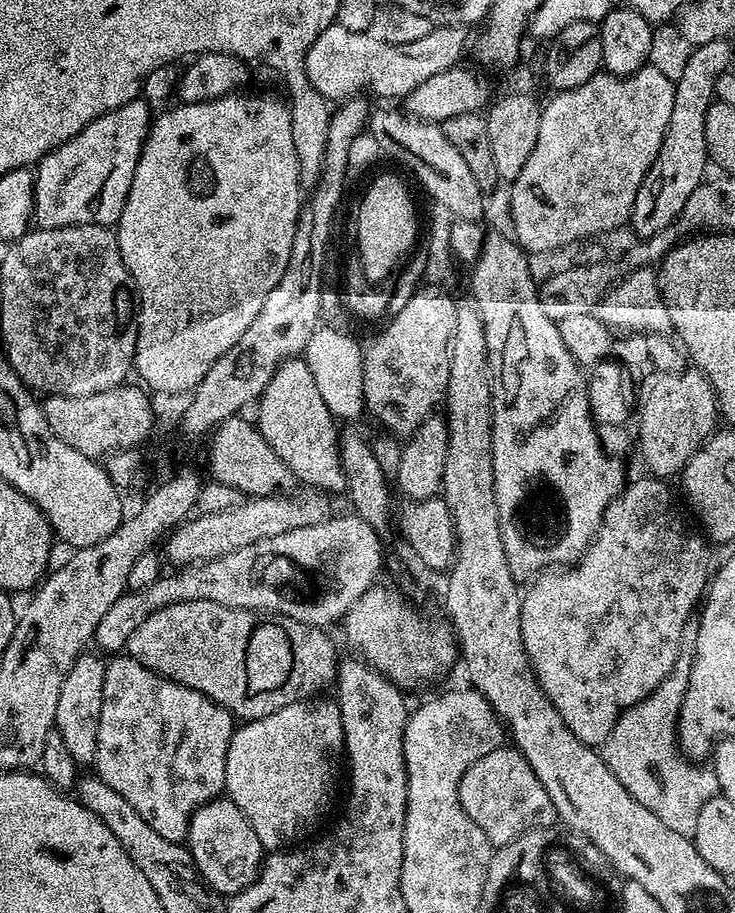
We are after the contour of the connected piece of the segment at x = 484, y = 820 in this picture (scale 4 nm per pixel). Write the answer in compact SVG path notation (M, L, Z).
M514 746L496 748L478 758L478 762L466 770L460 783L460 801L462 810L482 826L482 834L486 834L493 846L508 844L523 832L551 825L557 819L556 808L550 802L550 794L546 794L546 786L542 786L530 762Z

